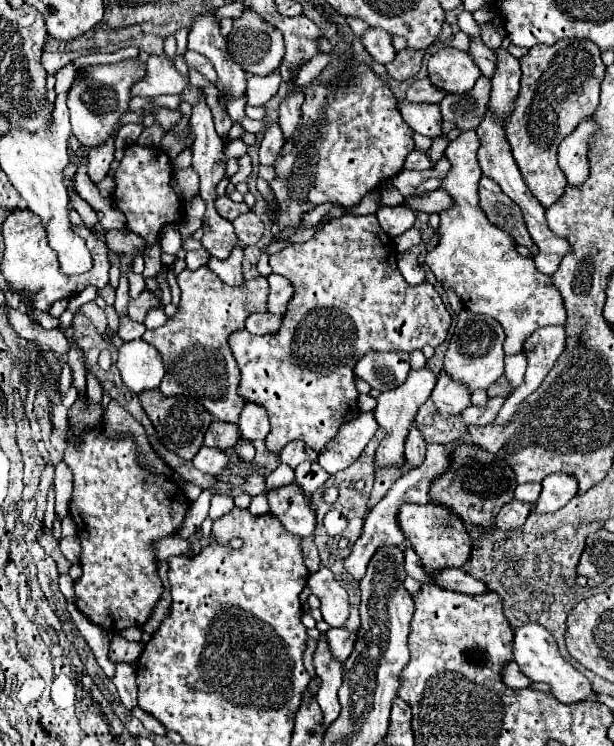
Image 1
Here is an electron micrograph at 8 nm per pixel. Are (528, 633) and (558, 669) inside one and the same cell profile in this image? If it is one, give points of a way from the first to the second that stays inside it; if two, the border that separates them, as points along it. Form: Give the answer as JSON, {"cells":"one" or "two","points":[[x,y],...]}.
{"cells":"one","points":[[543,651]]}

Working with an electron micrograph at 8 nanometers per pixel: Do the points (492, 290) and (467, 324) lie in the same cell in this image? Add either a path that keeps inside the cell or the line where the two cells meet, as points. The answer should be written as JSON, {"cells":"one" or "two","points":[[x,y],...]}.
{"cells":"two","points":[[464,309],[470,310],[475,314],[491,316],[491,318],[494,318],[501,324],[506,334],[506,339],[503,343],[506,355]]}

